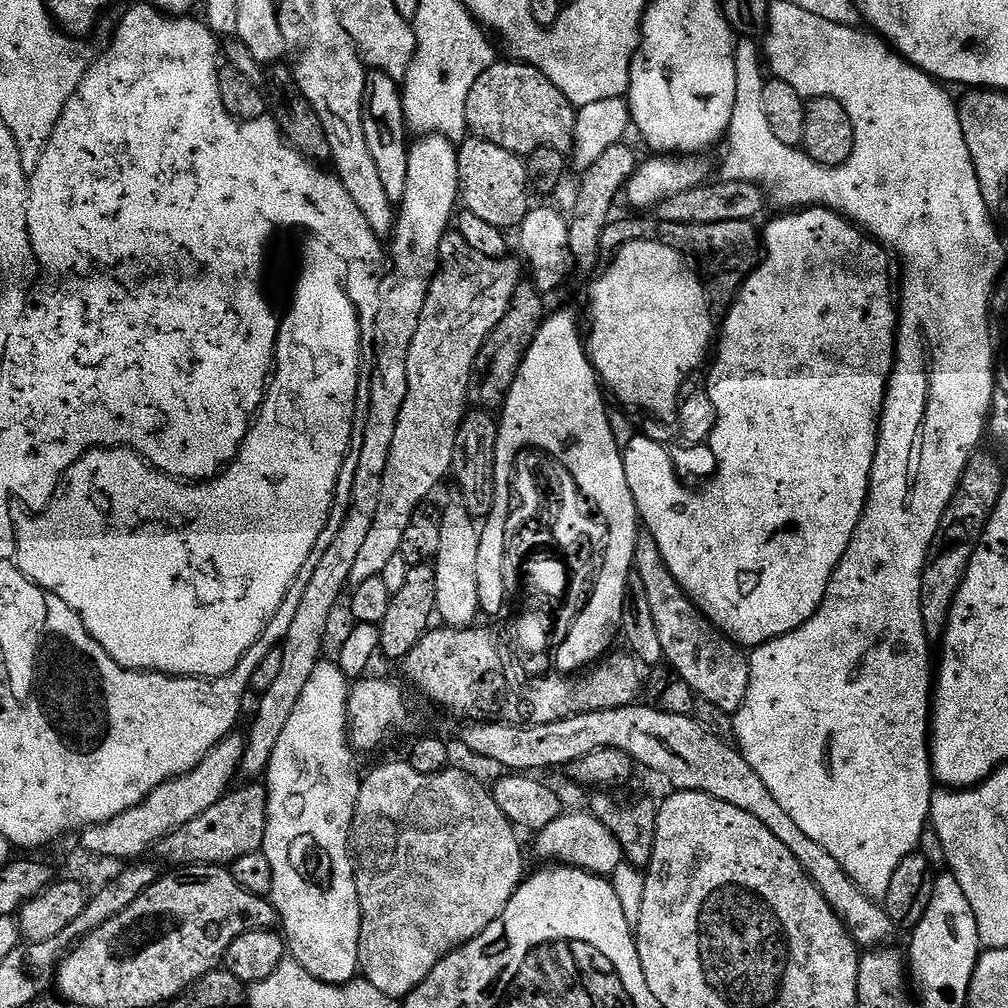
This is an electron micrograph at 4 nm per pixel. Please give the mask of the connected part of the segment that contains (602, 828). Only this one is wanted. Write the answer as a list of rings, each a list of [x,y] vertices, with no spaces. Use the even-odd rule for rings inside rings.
[[[587,811],[562,814],[550,826],[535,833],[536,852],[544,862],[555,862],[560,866],[580,869],[605,878],[611,877],[620,864],[625,863],[624,852],[618,838],[603,822],[595,820]]]

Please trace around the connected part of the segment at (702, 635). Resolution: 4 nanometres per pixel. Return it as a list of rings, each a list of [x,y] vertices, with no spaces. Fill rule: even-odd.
[[[646,530],[640,533],[634,558],[634,570],[638,578],[642,578],[667,667],[686,681],[699,699],[712,702],[723,712],[736,713],[743,706],[750,686],[748,656],[696,609],[682,586],[678,586],[674,574],[670,574],[662,558],[662,550],[658,550],[658,542],[654,542]]]

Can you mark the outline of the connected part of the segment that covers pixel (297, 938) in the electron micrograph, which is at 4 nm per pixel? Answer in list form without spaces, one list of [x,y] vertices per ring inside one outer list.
[[[320,662],[314,674],[310,674],[310,682],[306,682],[302,694],[298,694],[298,706],[294,706],[294,711],[290,713],[268,763],[268,825],[262,849],[270,862],[270,870],[274,870],[270,899],[276,907],[291,959],[300,963],[314,978],[338,985],[351,984],[360,972],[360,903],[350,841],[362,776],[356,773],[357,757],[348,738],[349,691],[350,680],[344,676],[339,665],[336,662]]]

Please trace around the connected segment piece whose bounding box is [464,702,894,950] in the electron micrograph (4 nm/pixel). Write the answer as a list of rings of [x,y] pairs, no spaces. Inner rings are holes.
[[[637,702],[630,707],[602,712],[587,712],[558,722],[546,722],[546,726],[534,726],[533,728],[499,722],[472,722],[467,727],[468,729],[464,732],[465,746],[474,755],[481,756],[484,760],[493,760],[494,763],[501,764],[504,770],[512,774],[540,774],[543,768],[561,767],[560,769],[563,769],[590,754],[613,748],[614,750],[622,750],[622,754],[629,756],[639,767],[641,764],[642,767],[657,772],[662,779],[669,780],[673,784],[671,786],[673,789],[681,792],[710,794],[722,802],[730,802],[730,806],[738,806],[738,810],[746,810],[746,814],[754,814],[754,818],[758,818],[758,822],[762,822],[762,826],[766,826],[766,830],[770,830],[770,834],[774,834],[774,838],[778,838],[778,842],[782,842],[782,846],[786,846],[786,850],[790,850],[790,854],[794,854],[794,858],[798,858],[798,866],[802,866],[802,870],[814,882],[814,886],[820,891],[822,898],[830,904],[834,914],[838,914],[838,918],[844,924],[844,929],[847,930],[857,946],[864,950],[876,950],[887,945],[884,943],[894,935],[892,923],[883,907],[872,901],[840,869],[838,862],[834,862],[834,858],[830,858],[830,854],[826,854],[826,850],[822,850],[822,846],[818,846],[818,842],[814,842],[814,838],[808,837],[792,821],[790,814],[786,814],[786,810],[782,810],[782,806],[778,806],[778,802],[774,802],[770,790],[766,790],[766,782],[762,782],[762,778],[758,778],[758,774],[754,774],[750,762],[746,762],[744,755],[731,743],[728,745],[728,742],[725,742],[721,737],[707,732],[692,716],[666,714],[647,702]]]

